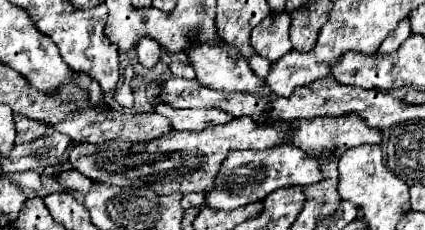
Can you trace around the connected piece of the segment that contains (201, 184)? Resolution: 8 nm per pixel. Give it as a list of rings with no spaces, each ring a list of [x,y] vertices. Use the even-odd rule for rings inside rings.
[[[240,117],[232,119],[224,125],[208,127],[204,131],[176,131],[172,137],[160,137],[160,141],[152,141],[148,145],[128,145],[124,141],[108,141],[108,145],[76,145],[70,151],[70,165],[84,173],[86,177],[92,177],[92,181],[118,185],[126,189],[152,189],[158,195],[172,195],[176,191],[180,193],[208,193],[214,189],[216,175],[220,171],[220,165],[228,157],[230,151],[238,149],[268,149],[274,145],[280,145],[284,141],[286,133],[278,125],[258,125],[252,121],[252,117]]]

